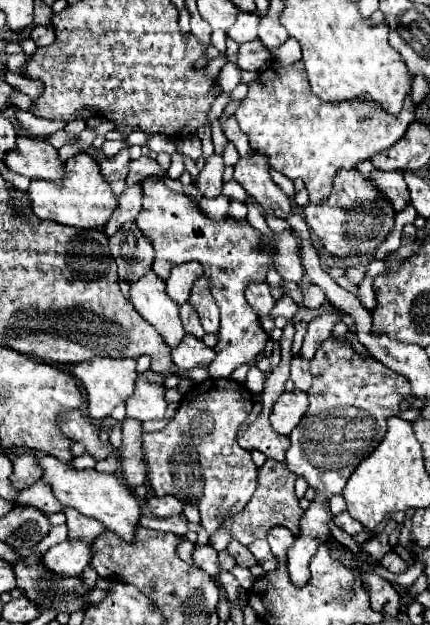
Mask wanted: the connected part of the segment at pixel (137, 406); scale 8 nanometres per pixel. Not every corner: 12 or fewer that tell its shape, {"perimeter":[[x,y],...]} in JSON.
{"perimeter":[[137,375],[127,399],[127,417],[163,419],[163,383]]}

